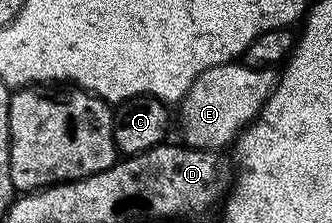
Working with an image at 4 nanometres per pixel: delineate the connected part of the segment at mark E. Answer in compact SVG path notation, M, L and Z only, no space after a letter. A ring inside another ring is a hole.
M239 60L201 72L178 107L179 114L177 110L177 126L179 122L183 129L182 145L216 152L222 151L222 146L230 147L240 132L261 112L276 81L274 69L254 70Z

